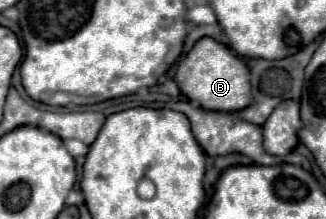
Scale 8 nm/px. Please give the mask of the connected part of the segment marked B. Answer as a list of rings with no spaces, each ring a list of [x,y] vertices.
[[[203,37],[195,43],[195,47],[179,63],[175,81],[183,95],[197,101],[207,111],[239,111],[253,101],[247,65],[235,55],[233,49],[217,43],[211,37]]]

